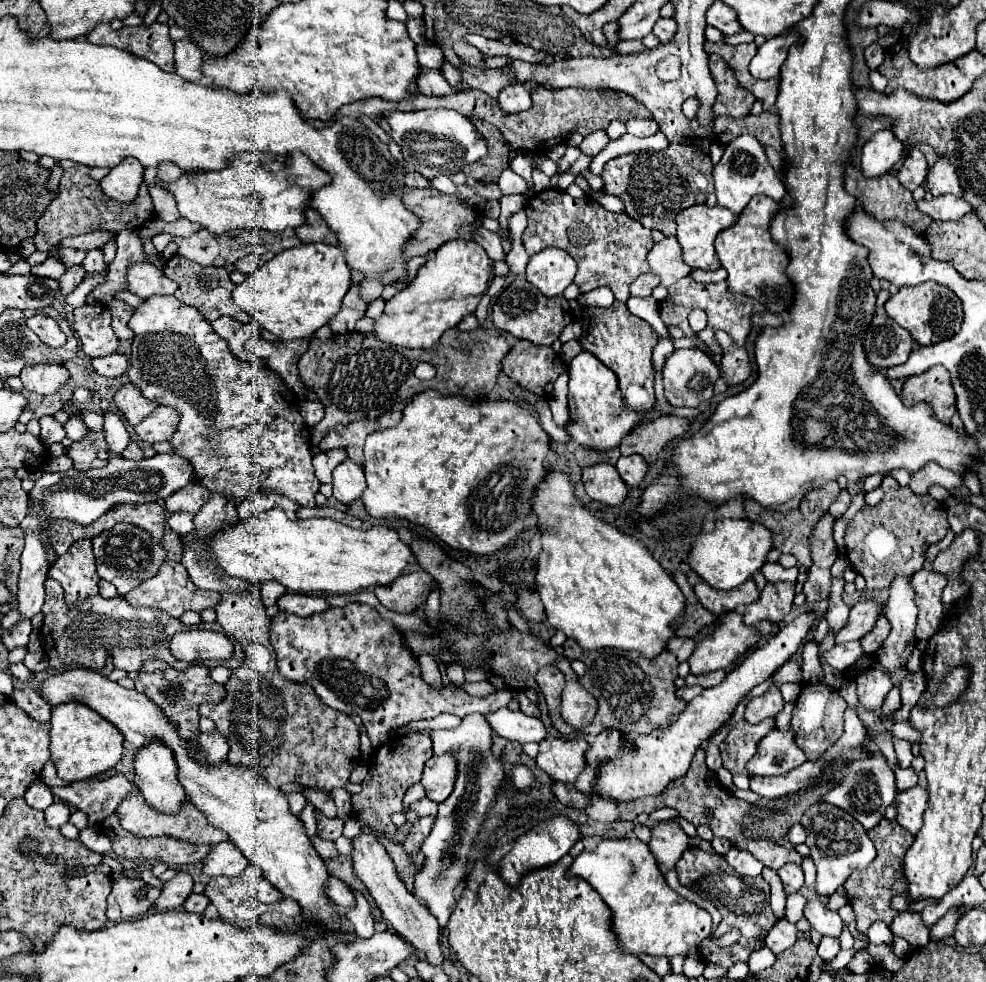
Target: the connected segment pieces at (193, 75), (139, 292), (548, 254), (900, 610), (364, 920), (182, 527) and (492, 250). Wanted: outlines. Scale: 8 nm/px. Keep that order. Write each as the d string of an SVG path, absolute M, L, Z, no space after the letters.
M182 38L176 42L176 74L180 74L182 78L190 80L190 82L200 82L202 80L202 48L198 48L198 44L194 44L194 40L190 38Z
M134 264L128 270L130 292L140 298L150 298L156 294L174 294L176 282L164 276L164 272L152 264Z
M546 248L534 256L526 266L526 278L532 282L542 294L558 296L564 288L574 280L576 264L560 248Z
M896 576L888 590L890 598L886 602L886 618L892 624L892 632L876 652L876 658L886 670L894 670L906 664L906 658L916 646L914 628L918 608L914 602L914 588L906 576Z
M351 887L354 892L354 898L356 898L356 906L352 910L348 910L348 922L350 922L350 928L354 932L356 938L370 938L376 928L374 928L374 920L372 920L372 912L370 912L370 904L366 902L364 894L360 890Z
M174 512L170 514L170 518L166 520L166 524L170 526L170 530L178 532L178 534L184 534L184 532L192 532L194 530L194 524L192 524L192 514L184 514L184 512Z
M480 228L478 234L474 236L474 240L488 252L490 260L494 260L494 262L506 260L506 252L504 252L504 248L502 248L502 244L500 244L500 238L498 238L496 234L488 232L486 228Z

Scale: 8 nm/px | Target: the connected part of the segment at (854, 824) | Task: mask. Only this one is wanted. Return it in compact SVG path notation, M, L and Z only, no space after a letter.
M814 804L808 808L808 812L802 818L802 826L806 828L808 834L808 848L812 850L810 858L816 864L818 876L816 876L816 892L818 894L832 894L838 886L844 884L844 880L854 872L854 870L864 870L876 856L874 844L870 842L866 830L854 816L848 812L832 806L832 804Z

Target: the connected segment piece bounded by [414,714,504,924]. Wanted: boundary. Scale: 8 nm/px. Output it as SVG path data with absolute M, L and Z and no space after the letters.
M468 714L466 718L462 718L462 724L452 730L424 730L424 732L430 734L436 756L444 752L454 752L458 762L458 778L450 798L438 804L434 828L426 838L426 842L422 844L426 866L416 876L414 896L428 906L428 910L436 916L438 924L448 924L450 914L456 906L454 890L462 882L462 876L466 872L466 856L486 818L488 806L496 796L496 790L500 788L500 782L504 778L504 762L500 756L492 756L492 738L490 738L492 728L488 726L482 714Z

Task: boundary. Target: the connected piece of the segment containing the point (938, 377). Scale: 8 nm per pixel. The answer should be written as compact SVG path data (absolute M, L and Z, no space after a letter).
M932 366L922 374L906 378L902 388L902 402L906 402L906 406L926 402L932 406L934 418L950 424L956 412L956 396L950 384L948 370L942 366Z

